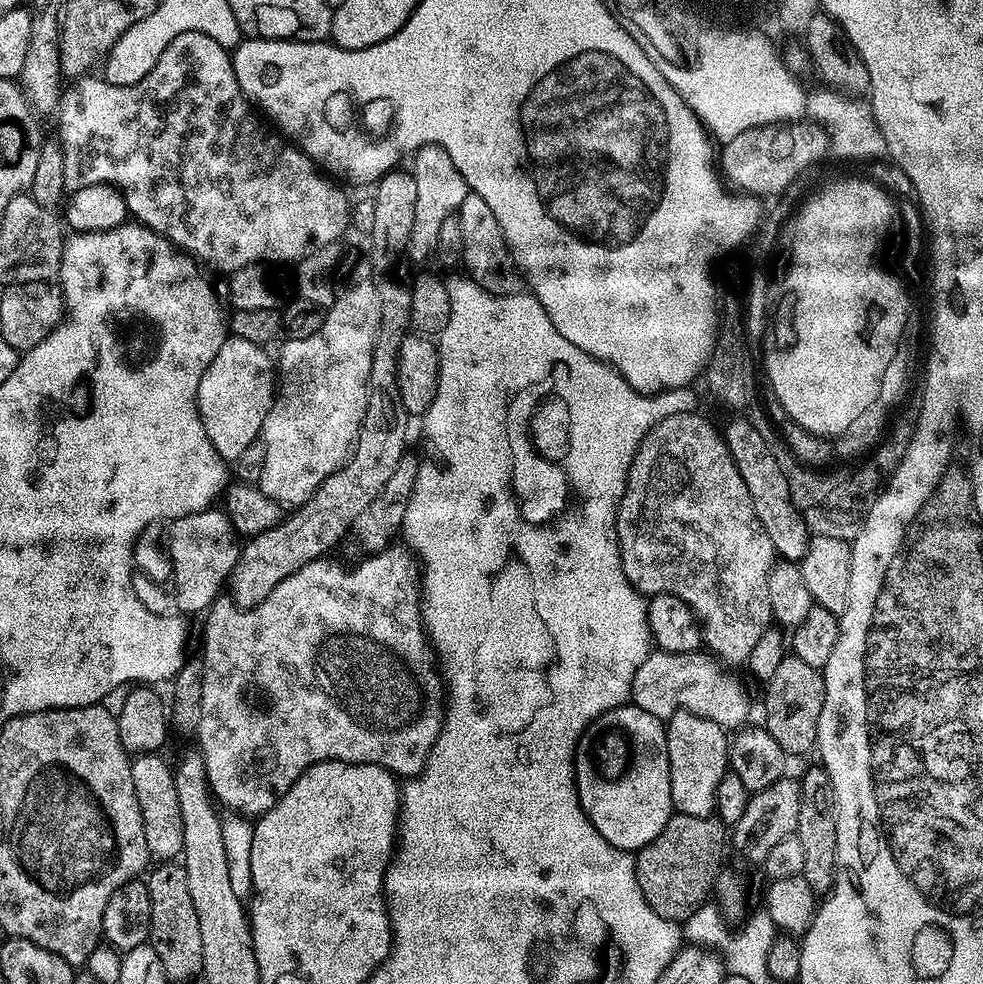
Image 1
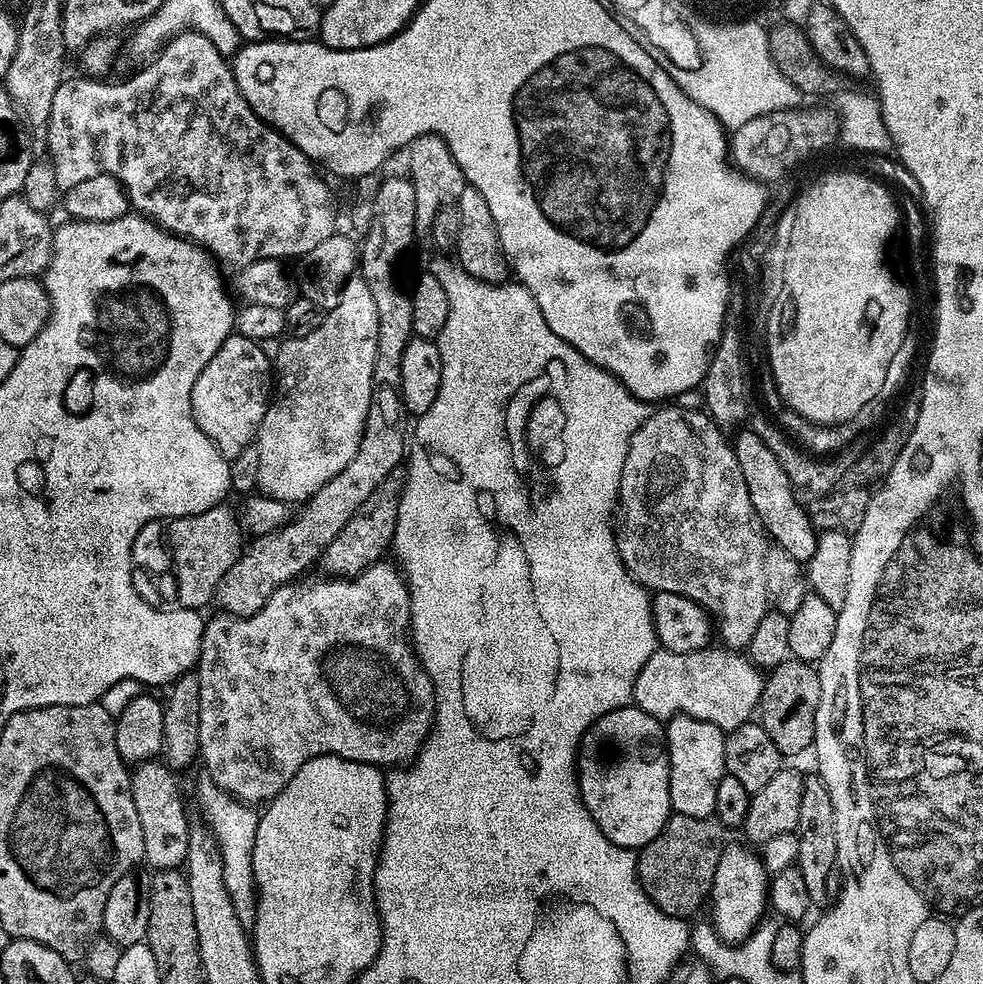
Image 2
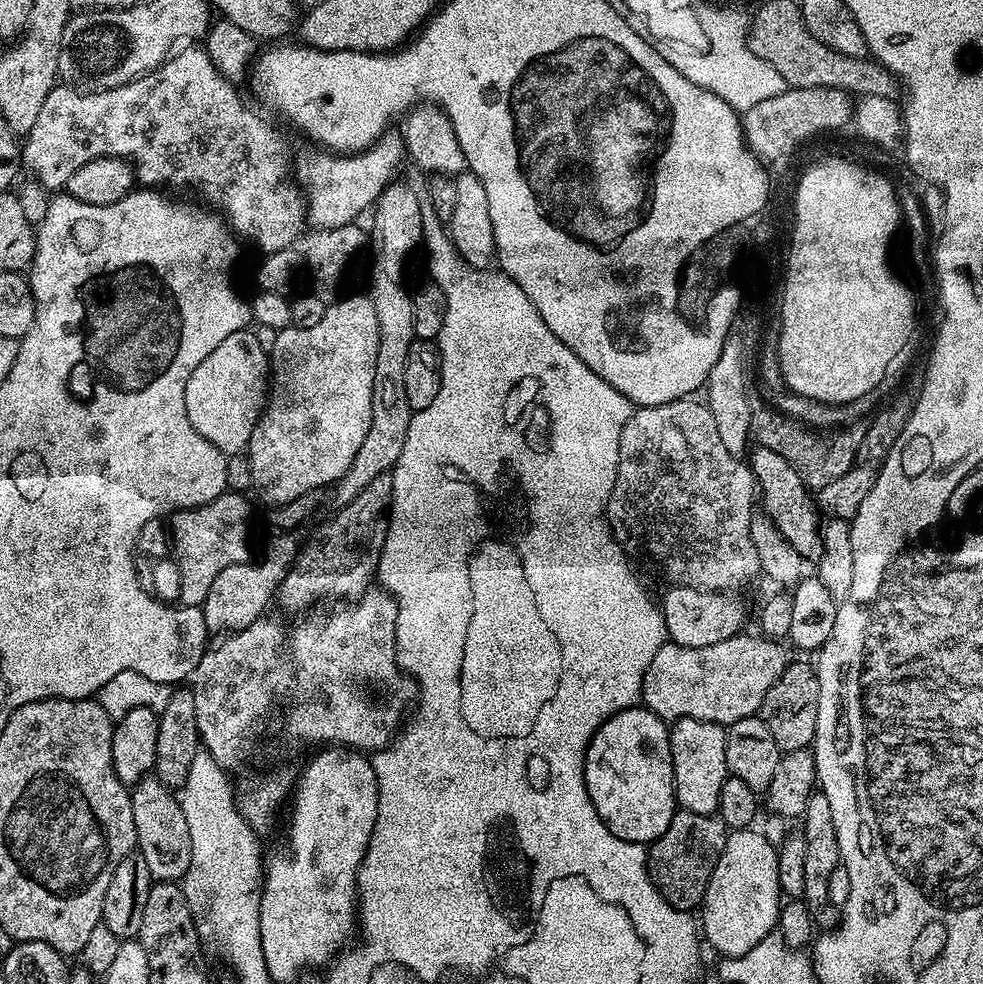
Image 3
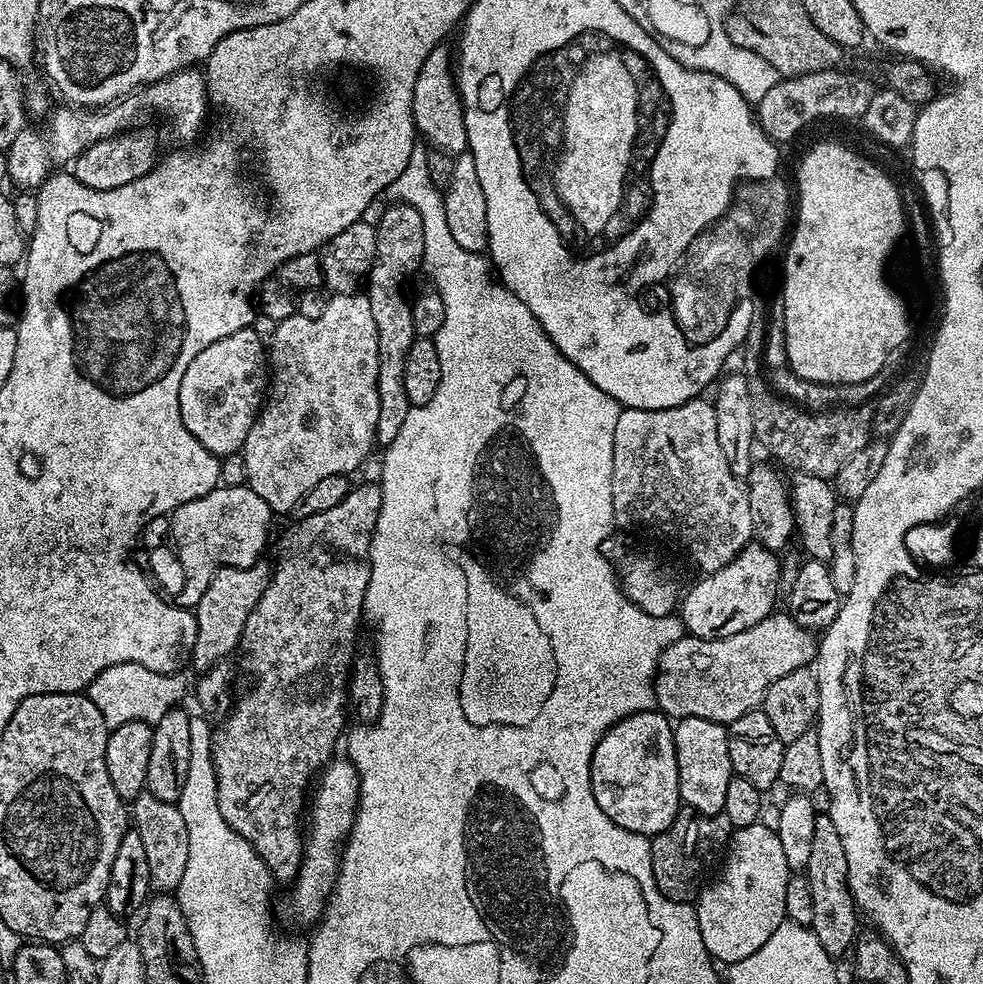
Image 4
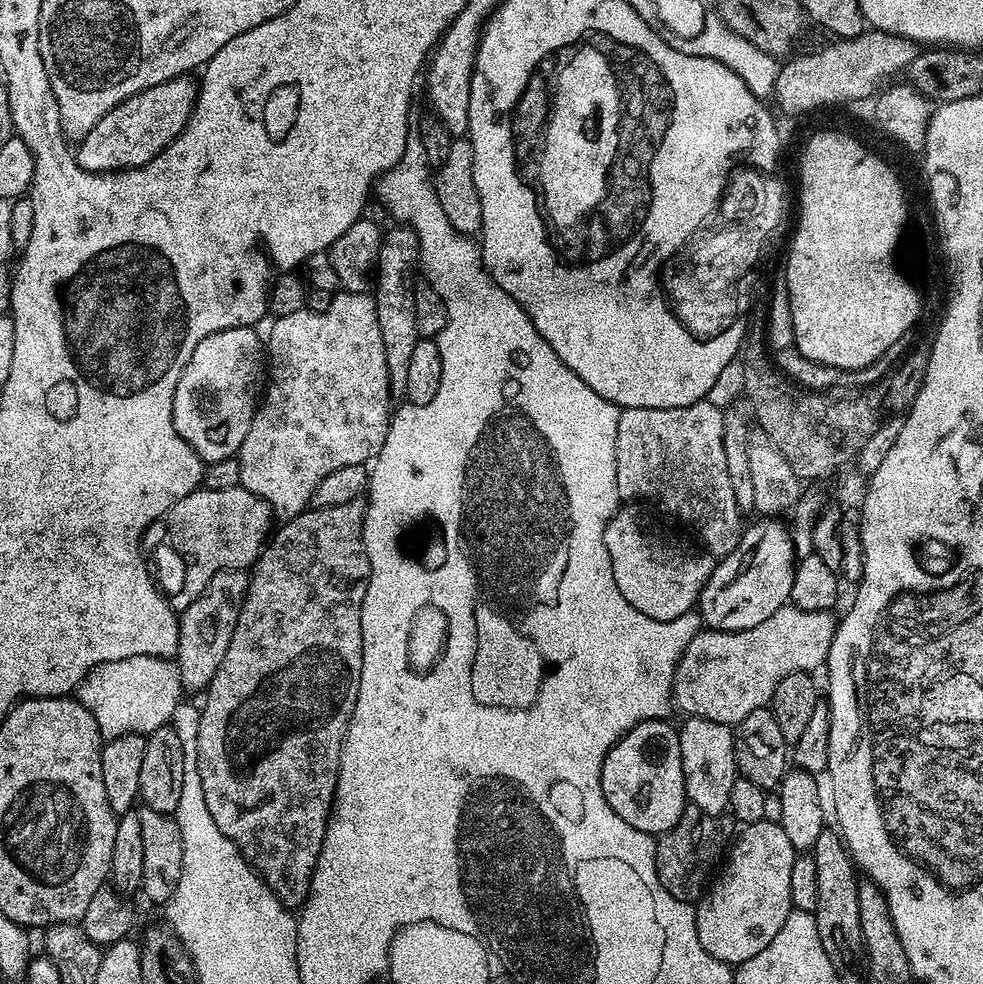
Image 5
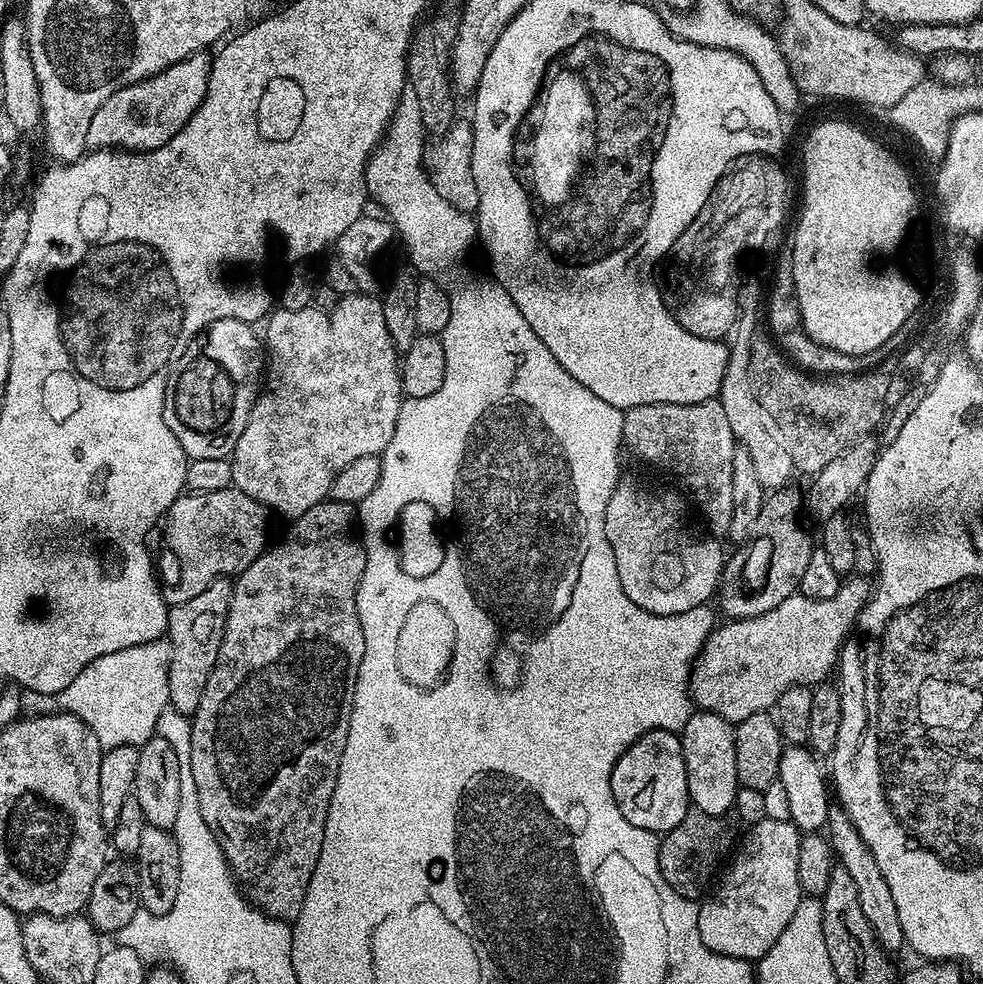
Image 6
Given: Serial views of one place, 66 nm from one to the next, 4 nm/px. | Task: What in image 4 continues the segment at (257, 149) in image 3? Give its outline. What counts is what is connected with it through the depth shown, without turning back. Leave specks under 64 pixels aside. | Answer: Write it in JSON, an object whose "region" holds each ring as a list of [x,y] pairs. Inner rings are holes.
{"region":[[[195,67],[181,68],[179,72],[172,76],[167,76],[161,80],[155,80],[153,84],[145,84],[139,90],[123,96],[122,99],[114,104],[106,104],[102,108],[82,108],[79,106],[63,106],[48,120],[48,133],[43,136],[40,132],[35,132],[32,126],[24,127],[18,134],[18,138],[14,138],[14,142],[6,150],[6,159],[8,161],[9,181],[13,180],[20,190],[38,190],[44,185],[50,173],[53,171],[54,165],[52,160],[57,160],[57,165],[64,166],[67,162],[75,161],[76,157],[82,155],[90,146],[94,146],[94,142],[105,140],[108,136],[117,136],[119,132],[127,132],[129,130],[139,129],[141,126],[148,126],[155,116],[160,116],[164,112],[164,116],[168,119],[168,124],[172,127],[172,132],[180,140],[192,140],[204,128],[204,119],[208,116],[208,108],[210,109],[210,97],[206,87],[206,76],[203,71],[197,70]]]}

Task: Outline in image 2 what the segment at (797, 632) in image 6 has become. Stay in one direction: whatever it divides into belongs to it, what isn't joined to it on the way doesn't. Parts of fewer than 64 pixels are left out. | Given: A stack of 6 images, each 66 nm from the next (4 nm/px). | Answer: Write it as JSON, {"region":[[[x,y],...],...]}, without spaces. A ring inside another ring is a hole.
{"region":[[[709,646],[690,654],[657,650],[642,666],[632,700],[635,707],[661,722],[673,716],[689,716],[710,722],[727,734],[749,723],[760,707],[765,677],[751,663],[755,664],[747,655],[723,646]]]}

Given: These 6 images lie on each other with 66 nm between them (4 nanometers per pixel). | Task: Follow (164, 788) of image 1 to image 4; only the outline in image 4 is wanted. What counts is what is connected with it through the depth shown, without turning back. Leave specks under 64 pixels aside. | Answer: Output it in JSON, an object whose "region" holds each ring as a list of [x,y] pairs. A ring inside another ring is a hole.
{"region":[[[145,790],[138,799],[131,801],[130,820],[135,832],[142,838],[142,846],[146,850],[152,888],[160,894],[175,893],[182,882],[182,873],[186,871],[186,862],[190,859],[190,834],[186,834],[186,821],[182,819],[177,805],[162,802],[160,798],[154,798],[154,794]]]}

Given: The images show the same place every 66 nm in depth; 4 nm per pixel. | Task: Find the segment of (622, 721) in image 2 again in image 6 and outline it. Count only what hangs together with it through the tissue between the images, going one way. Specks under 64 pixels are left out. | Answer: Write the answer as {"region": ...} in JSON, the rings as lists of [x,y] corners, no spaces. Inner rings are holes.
{"region":[[[655,728],[642,734],[620,756],[611,778],[614,802],[630,826],[663,834],[674,830],[690,810],[686,762],[677,733]]]}

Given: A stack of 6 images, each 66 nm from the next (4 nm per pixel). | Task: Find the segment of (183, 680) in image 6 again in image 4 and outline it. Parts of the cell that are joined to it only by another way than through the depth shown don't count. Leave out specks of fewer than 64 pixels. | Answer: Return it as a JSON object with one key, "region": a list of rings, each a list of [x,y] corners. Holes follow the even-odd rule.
{"region":[[[261,566],[250,568],[218,568],[210,578],[202,598],[195,606],[196,637],[190,661],[191,667],[207,670],[221,658],[228,658],[237,651],[240,636],[244,633],[246,618],[250,618],[250,610],[262,598],[268,585],[269,569]]]}

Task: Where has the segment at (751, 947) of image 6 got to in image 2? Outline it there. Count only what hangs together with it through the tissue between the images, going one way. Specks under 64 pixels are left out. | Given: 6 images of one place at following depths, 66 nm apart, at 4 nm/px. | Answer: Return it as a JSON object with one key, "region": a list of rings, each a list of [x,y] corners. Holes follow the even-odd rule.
{"region":[[[729,843],[725,847],[718,862],[718,870],[714,870],[710,893],[710,923],[716,927],[716,932],[727,944],[740,944],[747,938],[757,924],[765,919],[764,908],[766,910],[769,907],[770,873],[764,868],[761,857],[751,847],[740,844]]]}

